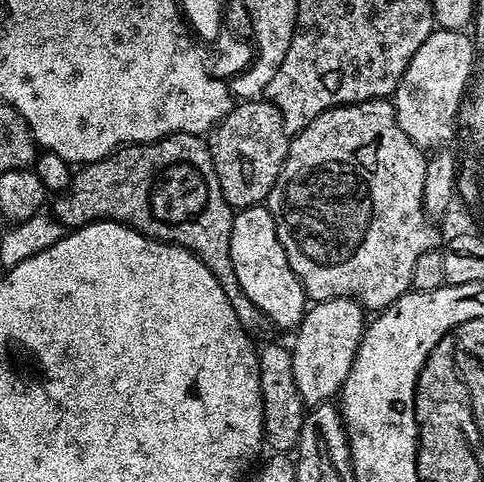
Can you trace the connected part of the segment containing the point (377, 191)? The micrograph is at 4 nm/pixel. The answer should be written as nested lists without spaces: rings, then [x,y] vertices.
[[[390,100],[355,102],[353,106],[336,106],[333,110],[325,110],[323,114],[316,116],[316,120],[312,120],[312,124],[308,124],[308,128],[291,137],[290,151],[284,160],[284,168],[270,193],[268,209],[274,218],[280,244],[288,256],[288,264],[292,264],[292,272],[296,272],[300,284],[306,289],[307,299],[314,302],[327,302],[333,298],[352,298],[367,311],[381,312],[391,306],[400,295],[411,289],[412,268],[416,260],[422,253],[437,250],[440,246],[438,230],[434,226],[429,226],[434,224],[428,221],[425,208],[422,206],[426,161],[427,155],[423,147],[417,146],[406,135],[404,128],[400,128],[393,101]]]

